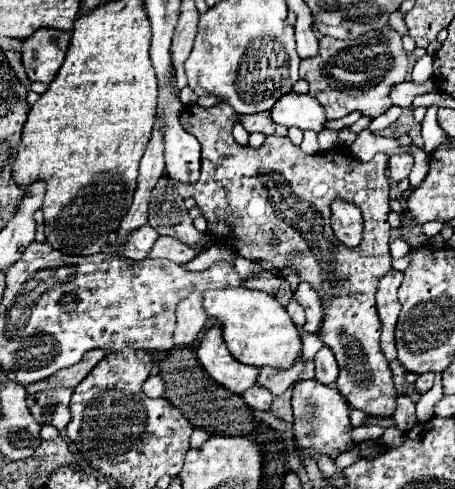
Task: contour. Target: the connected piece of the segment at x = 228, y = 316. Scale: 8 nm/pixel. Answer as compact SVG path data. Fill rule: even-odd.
M225 287L225 289L211 289L203 293L203 309L205 313L221 323L223 341L231 355L253 367L281 367L287 369L291 363L301 355L301 339L299 333L287 315L287 311L277 303L273 295L263 291L239 287Z

